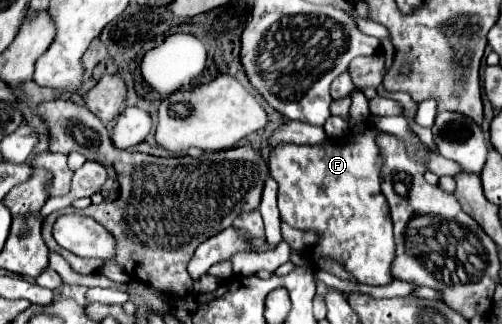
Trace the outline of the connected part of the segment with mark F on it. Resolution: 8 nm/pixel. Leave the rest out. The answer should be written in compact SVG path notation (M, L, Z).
M369 127L361 135L345 135L335 141L329 139L329 143L325 143L323 147L279 143L269 155L269 171L279 183L277 199L281 219L295 229L315 229L321 235L321 241L311 249L313 255L329 255L337 259L351 275L355 275L359 283L389 285L393 281L391 263L395 261L395 243L387 199L379 189L381 157L379 147L375 143L375 135L377 129Z

